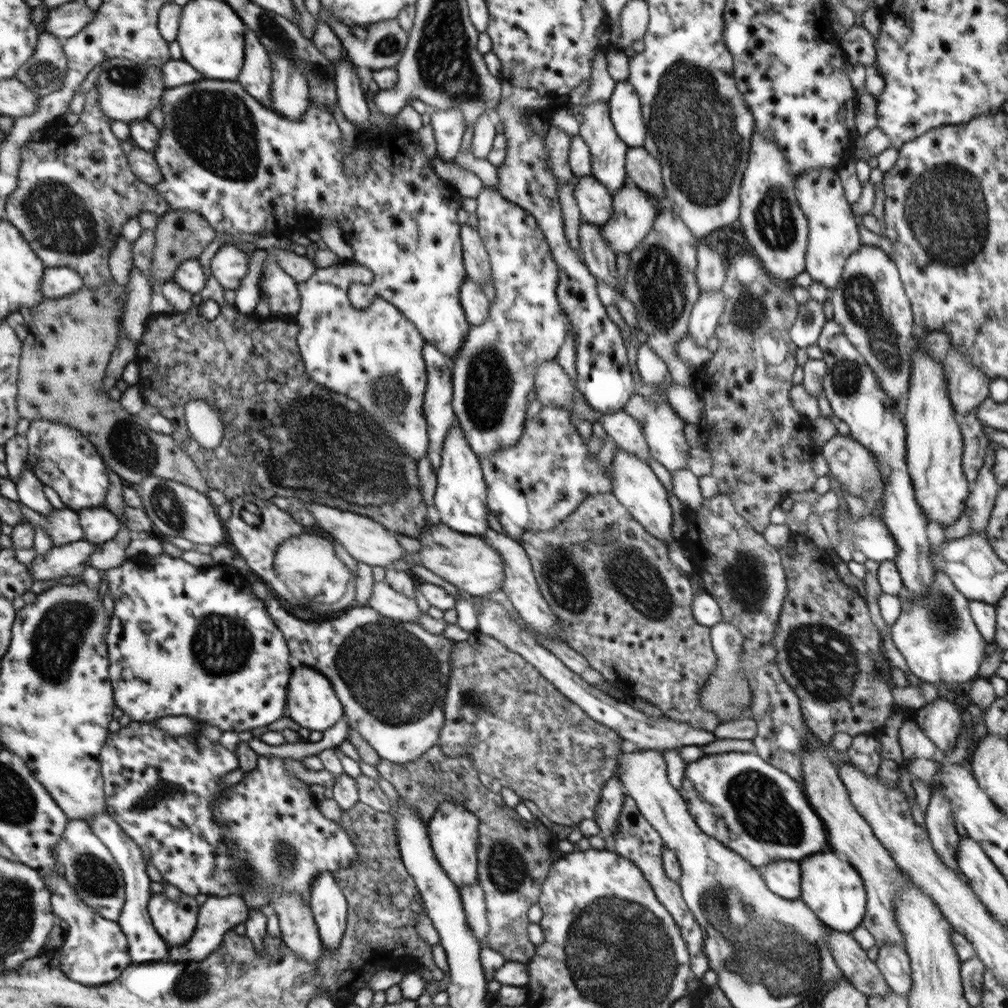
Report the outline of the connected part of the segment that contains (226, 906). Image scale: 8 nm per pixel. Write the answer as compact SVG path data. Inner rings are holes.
M226 896L226 898L209 897L205 903L205 912L200 912L198 927L195 929L192 939L186 945L168 947L168 962L200 962L208 959L208 956L211 956L223 944L224 936L230 931L230 928L234 929L236 924L245 922L248 919L250 910L250 906L238 896Z

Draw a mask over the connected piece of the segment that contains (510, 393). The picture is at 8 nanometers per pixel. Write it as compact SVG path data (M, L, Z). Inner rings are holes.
M483 187L477 201L477 231L491 262L496 298L491 301L484 322L478 326L470 325L461 350L451 362L452 408L460 428L464 430L468 446L479 459L484 459L484 456L512 447L520 441L529 408L528 394L534 388L536 368L544 361L556 360L571 324L557 299L558 267L536 219L520 206L505 200L497 189Z

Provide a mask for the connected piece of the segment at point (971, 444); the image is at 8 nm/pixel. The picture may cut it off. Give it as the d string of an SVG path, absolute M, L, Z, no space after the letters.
M972 411L966 416L960 418L960 433L962 433L962 441L964 441L962 455L962 469L964 477L971 485L976 482L979 471L984 465L990 445L990 438L986 436L983 425L976 417L976 412Z

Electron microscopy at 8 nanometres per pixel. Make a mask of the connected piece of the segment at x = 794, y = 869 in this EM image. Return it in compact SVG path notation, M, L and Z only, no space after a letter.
M775 860L760 869L760 878L780 898L800 899L801 868L792 860Z

